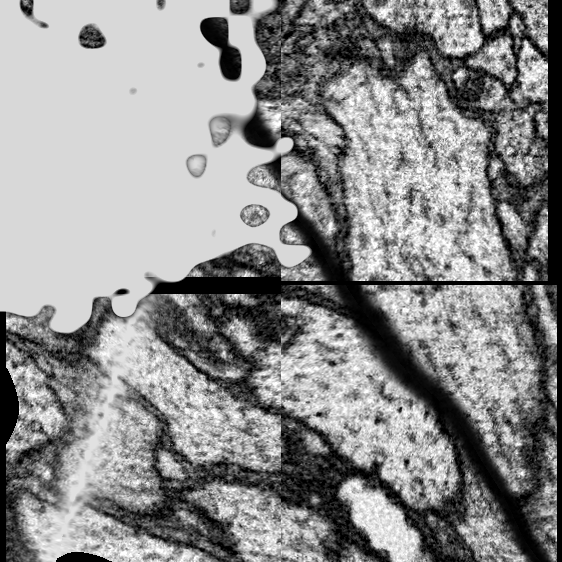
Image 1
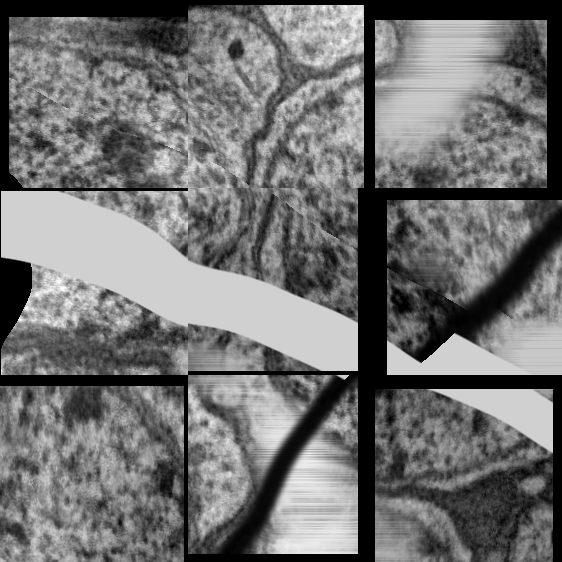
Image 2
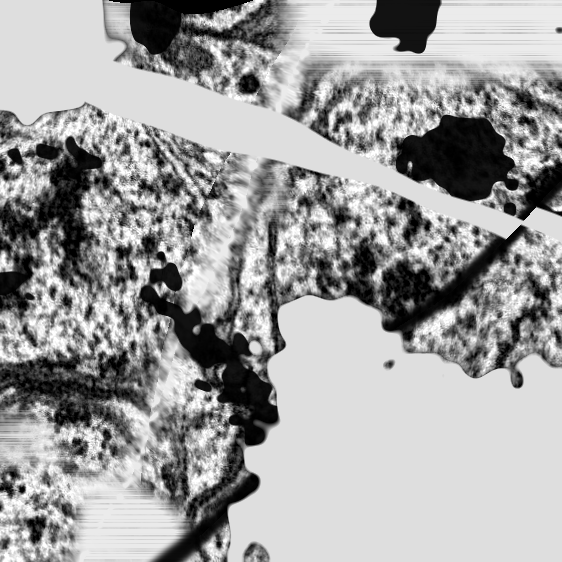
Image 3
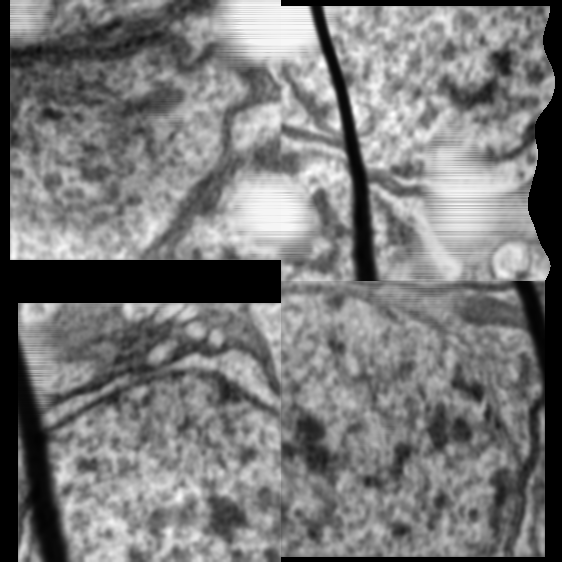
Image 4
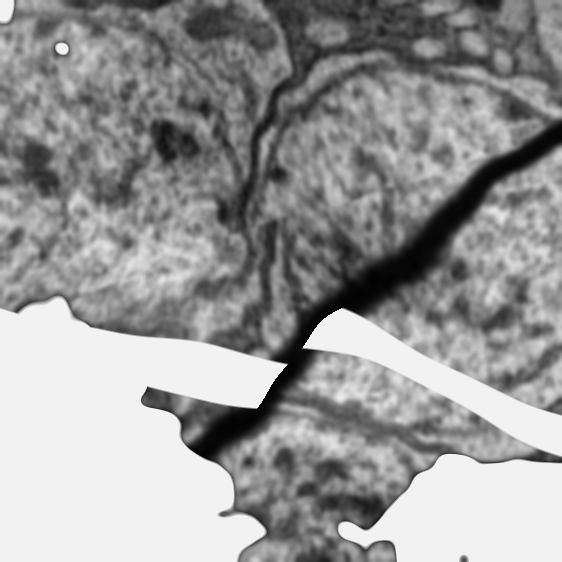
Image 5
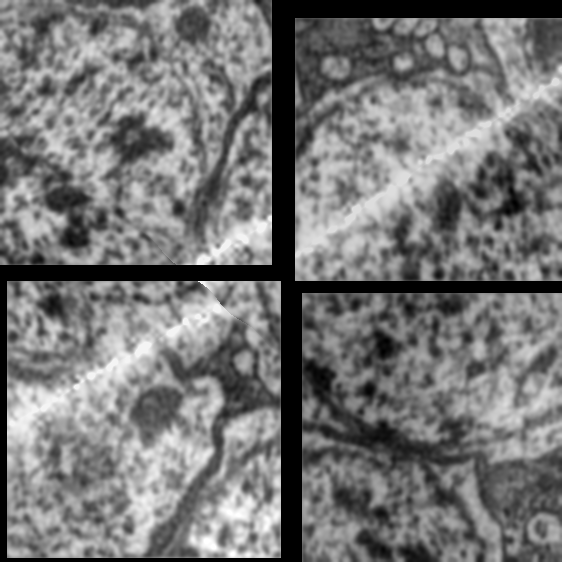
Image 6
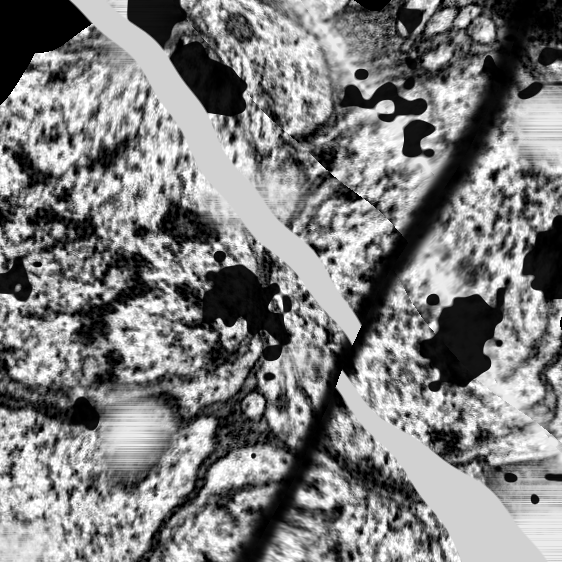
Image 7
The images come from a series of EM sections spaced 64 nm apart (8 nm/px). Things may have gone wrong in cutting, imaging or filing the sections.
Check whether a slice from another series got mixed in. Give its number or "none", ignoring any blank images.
1

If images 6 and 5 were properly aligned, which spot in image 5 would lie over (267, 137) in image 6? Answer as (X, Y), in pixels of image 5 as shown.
(292, 157)

